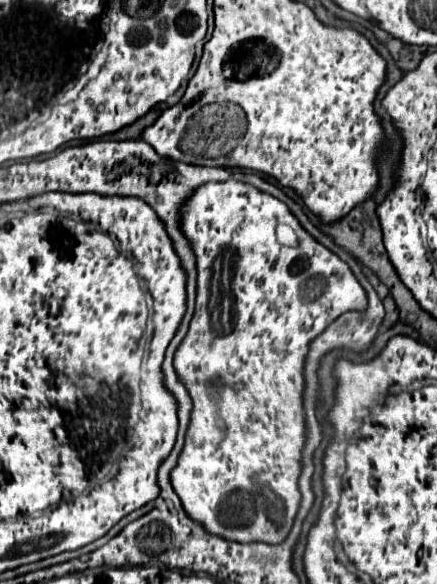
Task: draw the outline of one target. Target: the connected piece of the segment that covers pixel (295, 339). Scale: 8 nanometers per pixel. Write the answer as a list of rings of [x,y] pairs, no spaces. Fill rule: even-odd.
[[[229,179],[223,183],[205,183],[197,187],[197,191],[193,191],[193,195],[181,205],[181,233],[189,239],[189,243],[193,243],[193,253],[197,255],[197,301],[195,301],[195,315],[191,319],[189,331],[175,351],[173,367],[175,367],[177,377],[185,383],[189,397],[193,399],[193,415],[191,415],[187,433],[185,433],[183,451],[170,474],[171,485],[181,499],[185,513],[195,523],[199,523],[207,533],[223,537],[227,541],[237,541],[237,543],[259,543],[259,541],[283,543],[293,527],[295,515],[301,505],[301,493],[299,493],[297,481],[301,477],[303,449],[307,441],[307,423],[305,423],[305,409],[303,409],[303,389],[305,389],[303,365],[305,365],[309,345],[315,339],[315,335],[321,335],[329,327],[329,323],[333,323],[333,319],[337,319],[345,311],[363,311],[367,307],[367,295],[365,295],[365,289],[359,285],[357,277],[353,275],[353,271],[349,269],[349,265],[341,261],[335,253],[331,253],[325,245],[315,241],[301,227],[297,217],[289,211],[289,207],[283,201],[275,199],[269,193],[257,191],[247,183]],[[277,225],[289,225],[297,235],[297,245],[293,247],[281,245],[275,235]]]

